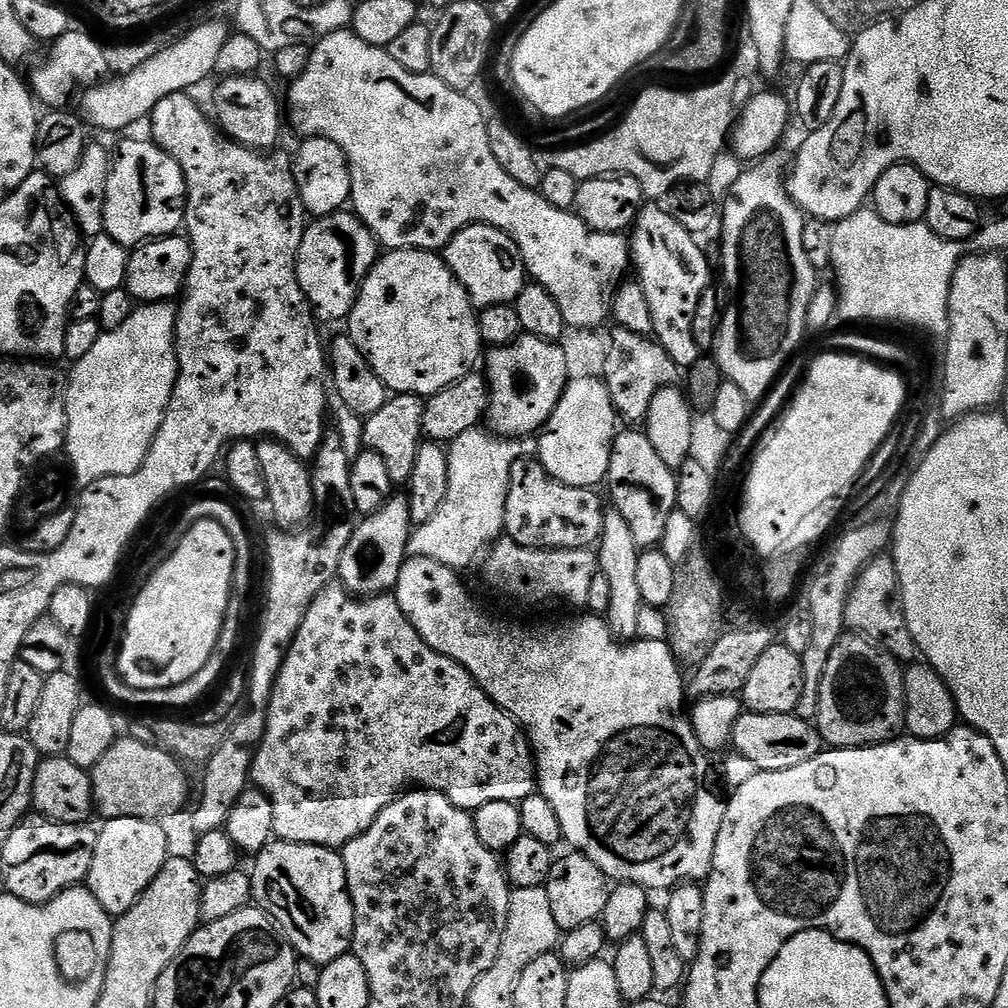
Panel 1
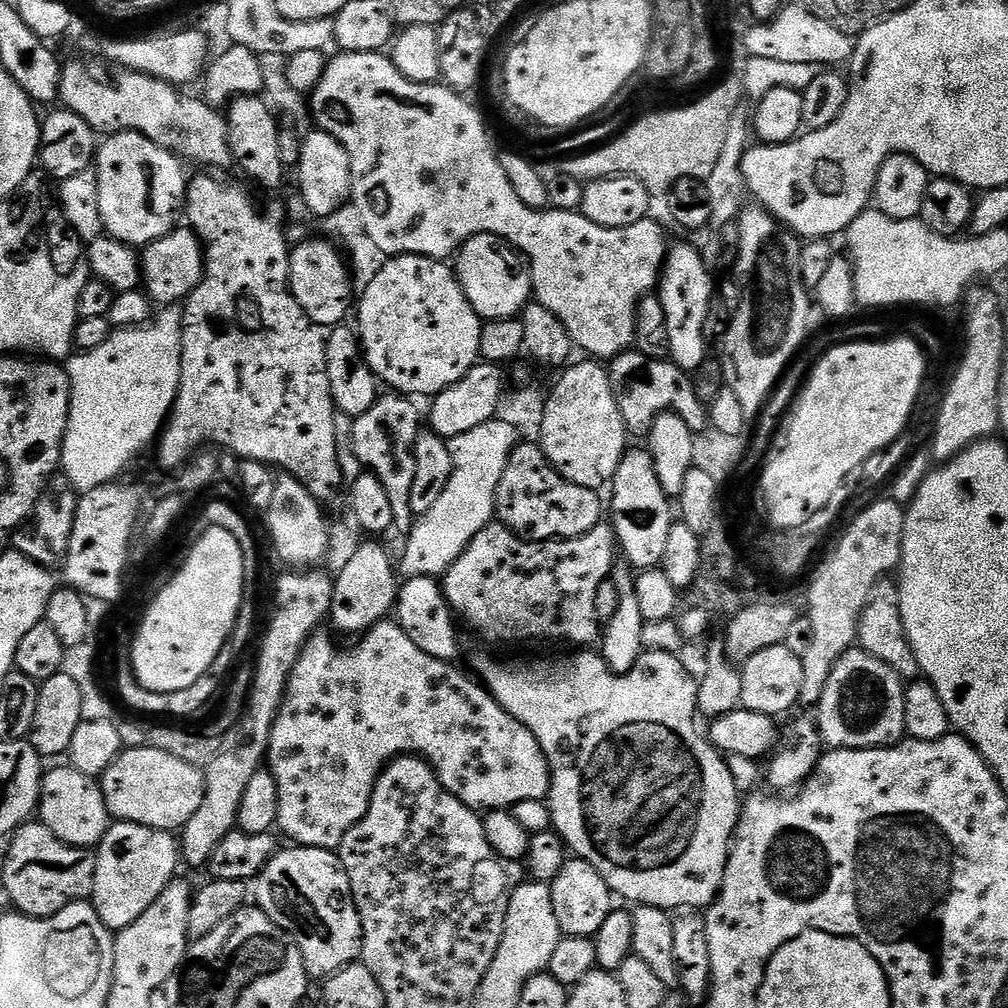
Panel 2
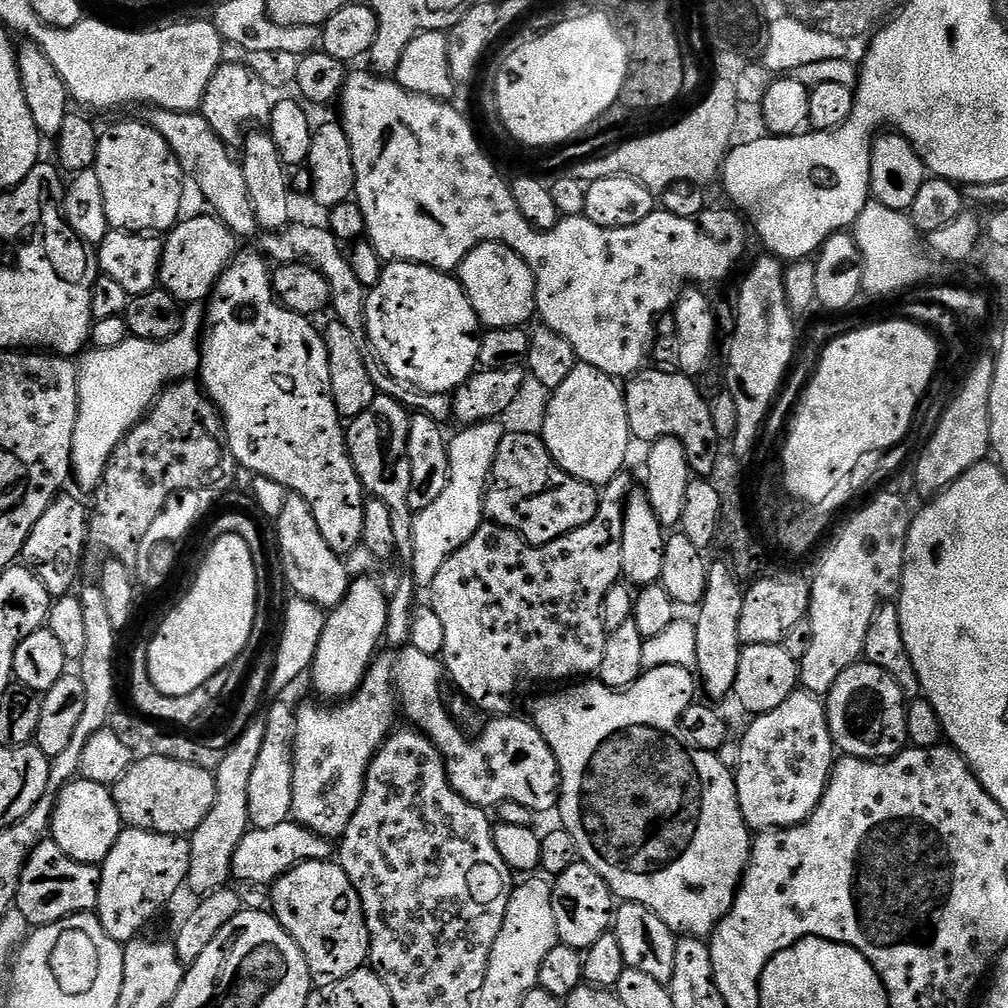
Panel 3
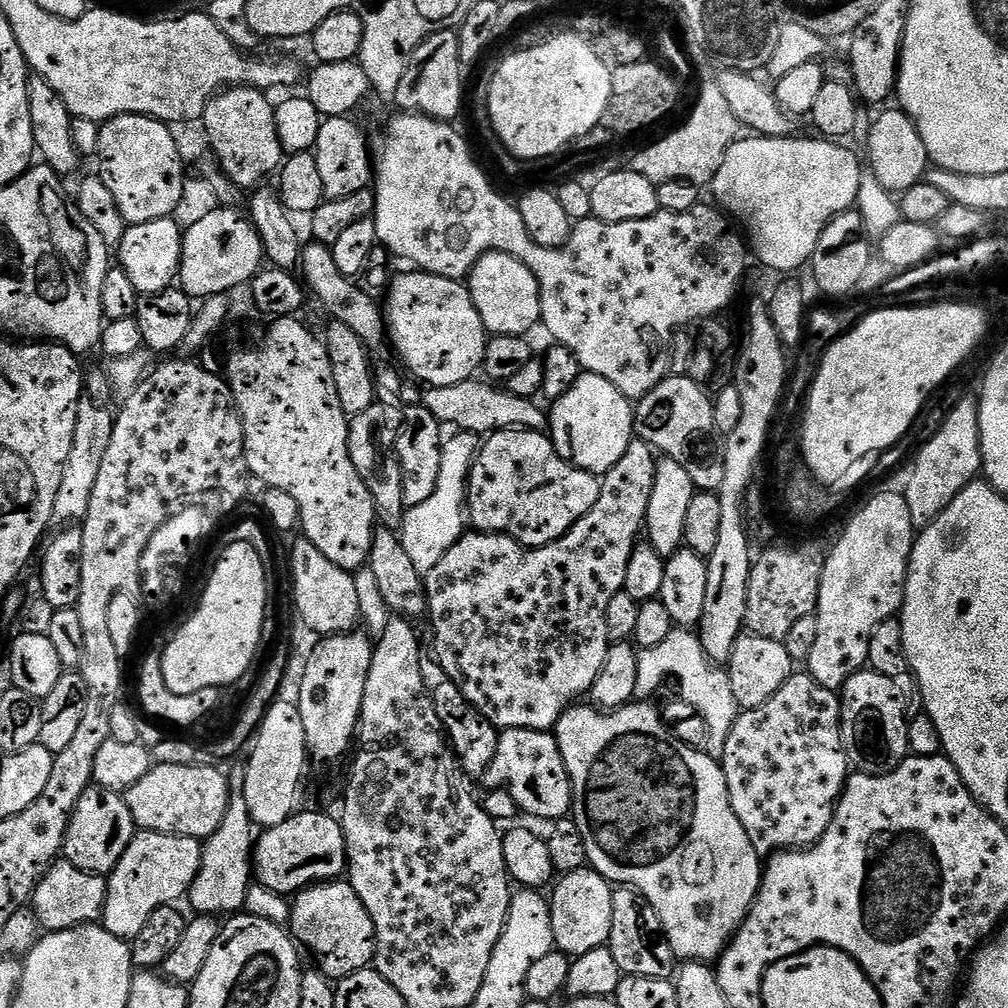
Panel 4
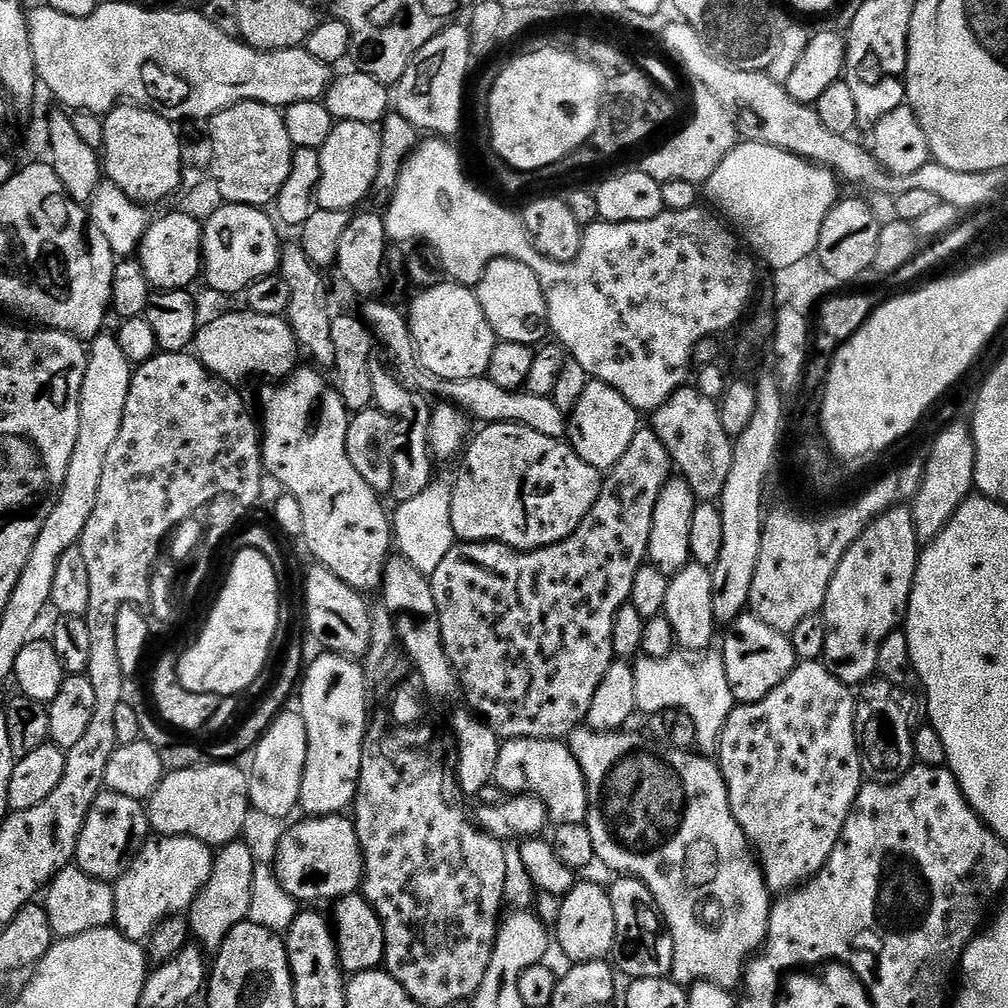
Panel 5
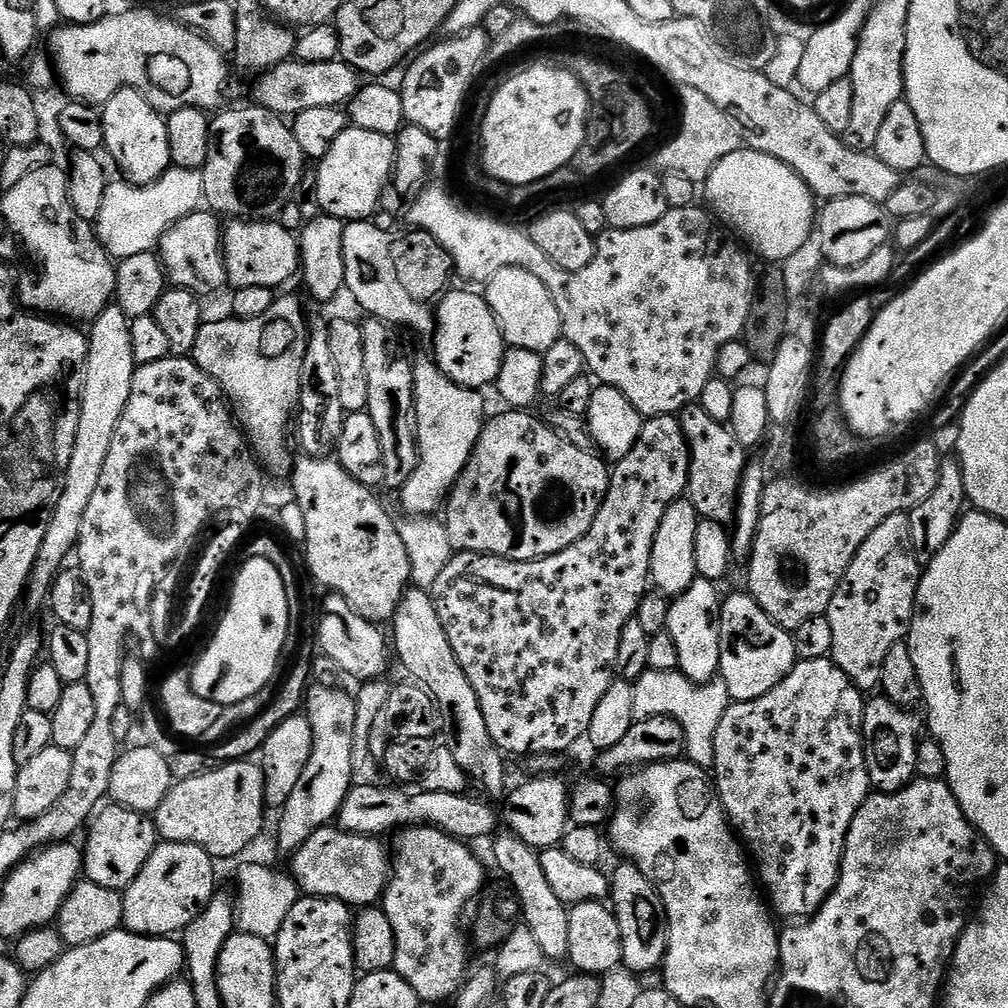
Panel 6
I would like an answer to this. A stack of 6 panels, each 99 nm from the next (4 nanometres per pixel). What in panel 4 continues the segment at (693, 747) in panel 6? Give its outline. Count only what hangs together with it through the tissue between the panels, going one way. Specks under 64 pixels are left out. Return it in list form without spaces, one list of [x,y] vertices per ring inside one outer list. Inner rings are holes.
[[[676,626],[658,645],[639,649],[637,697],[652,698],[652,695],[671,676],[676,679],[676,684],[680,687],[681,698],[692,707],[689,709],[706,722],[708,755],[723,757],[726,738],[730,738],[730,730],[742,709],[734,698],[734,690],[730,687],[727,671],[708,659],[706,650],[702,650],[702,642],[695,631]]]

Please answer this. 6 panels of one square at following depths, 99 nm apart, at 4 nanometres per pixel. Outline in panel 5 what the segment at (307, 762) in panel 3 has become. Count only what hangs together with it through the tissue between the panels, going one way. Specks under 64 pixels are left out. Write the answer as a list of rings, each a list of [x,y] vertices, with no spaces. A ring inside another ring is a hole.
[[[518,738],[517,740],[506,740],[500,745],[500,753],[498,754],[497,770],[494,783],[505,792],[514,796],[536,796],[540,799],[545,810],[548,811],[548,819],[553,825],[558,824],[583,824],[588,819],[588,791],[586,790],[586,782],[582,770],[578,766],[578,762],[574,758],[572,749],[568,747],[564,740],[539,740],[538,738]]]

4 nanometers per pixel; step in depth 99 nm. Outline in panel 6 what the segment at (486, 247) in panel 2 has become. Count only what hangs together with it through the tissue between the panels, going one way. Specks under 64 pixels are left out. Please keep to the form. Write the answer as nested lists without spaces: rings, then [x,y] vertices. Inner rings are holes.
[[[503,268],[486,281],[487,288],[488,305],[508,348],[534,350],[543,354],[550,350],[550,346],[554,346],[554,342],[562,339],[558,306],[554,306],[550,290],[546,290],[546,286],[542,286],[534,274],[521,268]]]

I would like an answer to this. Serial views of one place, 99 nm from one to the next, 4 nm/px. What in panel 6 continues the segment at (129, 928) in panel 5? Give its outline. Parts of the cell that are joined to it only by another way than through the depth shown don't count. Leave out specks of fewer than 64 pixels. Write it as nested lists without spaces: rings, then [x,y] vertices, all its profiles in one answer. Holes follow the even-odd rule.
[[[160,842],[157,843],[156,849],[150,854],[150,858],[146,858],[146,866],[142,866],[142,870],[138,874],[138,878],[134,878],[134,882],[130,882],[128,888],[123,889],[124,898],[124,923],[123,927],[130,932],[137,932],[139,936],[158,936],[161,938],[172,938],[177,934],[183,933],[186,926],[190,926],[190,922],[194,922],[194,918],[198,918],[198,914],[202,914],[202,910],[210,902],[210,898],[218,891],[216,884],[216,868],[214,858],[206,850],[202,850],[202,846],[194,846],[186,842]]]

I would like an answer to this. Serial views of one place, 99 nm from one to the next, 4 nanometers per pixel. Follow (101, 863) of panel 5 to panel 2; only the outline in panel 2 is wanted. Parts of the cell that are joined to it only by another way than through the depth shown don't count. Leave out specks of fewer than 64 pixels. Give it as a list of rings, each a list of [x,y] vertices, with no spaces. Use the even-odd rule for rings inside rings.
[[[71,766],[49,767],[44,773],[44,781],[40,784],[38,820],[50,830],[54,830],[54,834],[62,838],[62,842],[79,848],[95,849],[110,827],[108,807],[104,791],[100,788],[100,780],[82,774]]]

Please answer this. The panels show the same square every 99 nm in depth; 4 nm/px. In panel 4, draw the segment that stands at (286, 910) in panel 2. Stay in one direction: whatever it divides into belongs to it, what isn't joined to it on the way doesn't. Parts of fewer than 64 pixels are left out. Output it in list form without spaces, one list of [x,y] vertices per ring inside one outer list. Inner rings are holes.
[[[340,878],[295,893],[290,904],[290,932],[303,947],[305,944],[314,955],[320,956],[319,971],[333,982],[369,967],[376,955],[374,922],[366,906],[362,906],[362,898],[358,898],[351,884]]]

